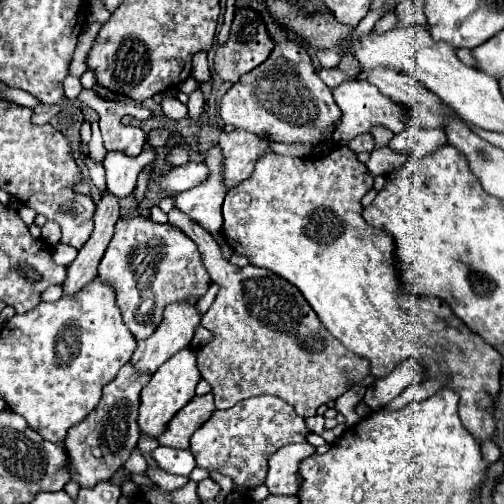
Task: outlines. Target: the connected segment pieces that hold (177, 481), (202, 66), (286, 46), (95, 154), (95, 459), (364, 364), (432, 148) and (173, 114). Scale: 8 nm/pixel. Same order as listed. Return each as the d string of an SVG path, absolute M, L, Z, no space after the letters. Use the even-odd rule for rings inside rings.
M148 470L148 476L150 476L150 480L152 480L158 488L162 488L162 490L166 490L166 492L174 492L174 490L182 488L182 486L188 482L188 478L174 476L174 474L166 474L164 470Z
M198 52L194 55L192 59L191 76L199 83L210 80L210 66L208 66L208 58L206 58L206 54ZM201 70L204 71L205 76L201 76Z
M294 38L276 44L268 60L244 74L222 96L218 116L224 126L262 134L276 142L316 142L324 132L336 126L342 112L336 106L330 88L320 80L308 46Z
M98 122L92 123L91 129L92 140L90 140L90 144L88 144L88 156L94 158L94 160L98 160L98 162L102 162L102 158L104 158L104 154L106 154L106 148L102 146L102 136L100 136Z
M130 364L122 366L116 378L104 386L102 400L90 412L86 420L76 424L66 440L64 448L68 454L68 472L70 480L78 482L80 488L94 488L102 480L110 480L130 458L132 450L138 444L138 426L136 412L140 404L140 390L148 384L150 374L138 374Z
M178 208L168 212L168 222L196 242L210 278L220 284L216 300L200 322L214 338L196 352L200 374L212 386L218 410L232 408L252 396L272 394L308 418L316 416L320 404L336 400L354 382L362 382L370 374L368 360L348 352L320 324L312 306L288 280L252 264L244 270L228 264L212 234L200 224L192 224Z
M406 126L404 132L394 134L394 138L388 142L392 150L408 152L416 160L436 152L444 144L446 134L442 128L412 128L412 126Z
M162 94L162 102L160 102L160 106L162 106L164 114L166 114L168 118L172 118L172 120L180 120L180 118L186 116L186 112L188 112L188 108L186 108L180 100L172 98L170 94Z

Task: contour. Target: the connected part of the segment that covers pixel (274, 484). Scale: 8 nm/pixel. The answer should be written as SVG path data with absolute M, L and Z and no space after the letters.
M308 442L288 444L288 446L280 448L268 460L270 470L268 470L264 486L270 490L270 494L274 494L274 496L294 496L298 492L298 484L296 484L298 464L304 456L312 456L312 454L314 454L314 446L310 446Z

